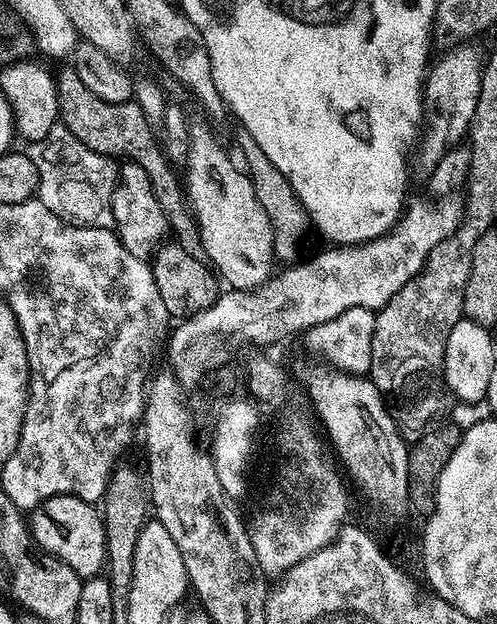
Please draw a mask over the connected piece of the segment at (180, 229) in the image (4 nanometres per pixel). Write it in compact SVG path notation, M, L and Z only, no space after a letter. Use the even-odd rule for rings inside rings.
M66 66L61 73L57 73L58 81L58 111L61 123L65 124L88 150L96 150L96 154L111 158L125 158L144 166L148 174L148 182L152 182L152 194L156 194L156 202L160 202L160 210L164 210L166 223L173 239L196 262L209 265L208 250L204 250L204 242L200 242L200 230L198 223L188 207L188 201L184 195L184 184L174 173L170 165L171 157L164 151L163 145L154 137L155 125L140 110L136 103L117 104L116 102L104 102L80 82L80 74L76 74L73 66ZM122 156L122 157L118 157Z

